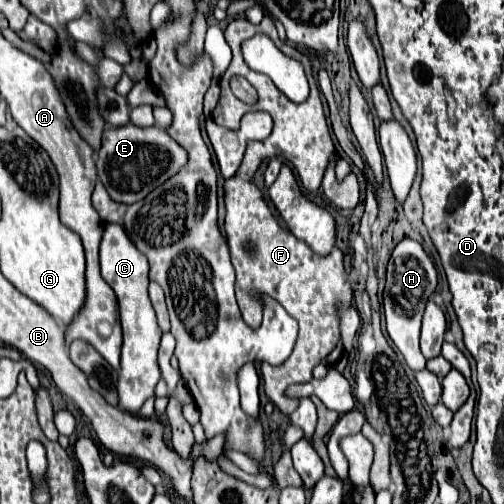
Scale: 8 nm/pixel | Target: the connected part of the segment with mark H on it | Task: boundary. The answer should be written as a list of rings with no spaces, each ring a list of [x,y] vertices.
[[[403,239],[395,247],[389,259],[389,265],[387,265],[387,283],[383,291],[383,313],[385,313],[385,323],[387,323],[385,327],[387,327],[391,341],[401,351],[401,355],[405,357],[405,363],[413,371],[425,369],[425,357],[419,351],[419,329],[421,329],[421,317],[423,317],[425,303],[435,291],[435,287],[437,287],[437,271],[435,271],[433,261],[427,257],[427,253],[417,241]]]

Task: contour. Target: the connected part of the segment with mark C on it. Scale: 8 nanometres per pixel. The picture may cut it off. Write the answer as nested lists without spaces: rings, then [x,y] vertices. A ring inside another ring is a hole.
[[[107,225],[101,239],[101,275],[111,285],[119,301],[119,315],[123,325],[123,349],[121,349],[121,371],[117,381],[119,409],[137,413],[143,403],[153,397],[153,389],[161,379],[157,365],[157,351],[161,341],[161,329],[155,319],[155,311],[147,297],[147,259],[137,251],[121,225]]]

